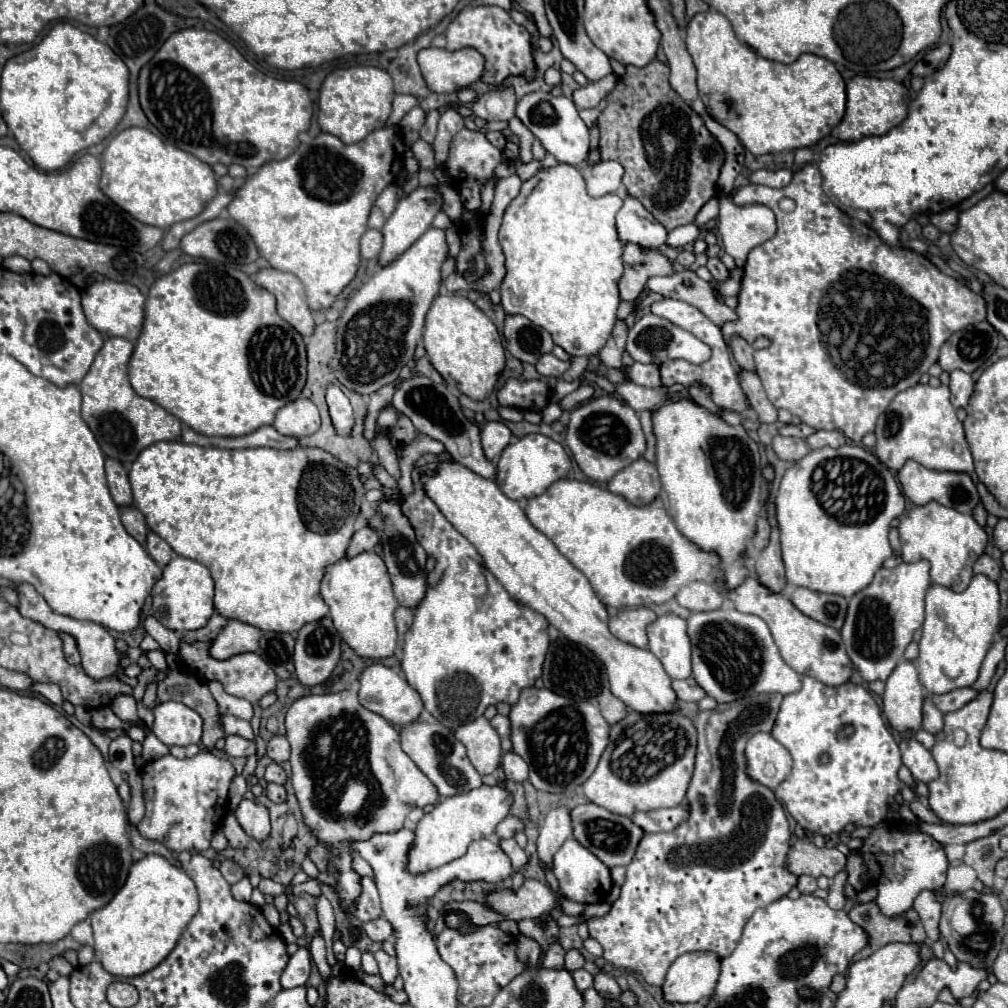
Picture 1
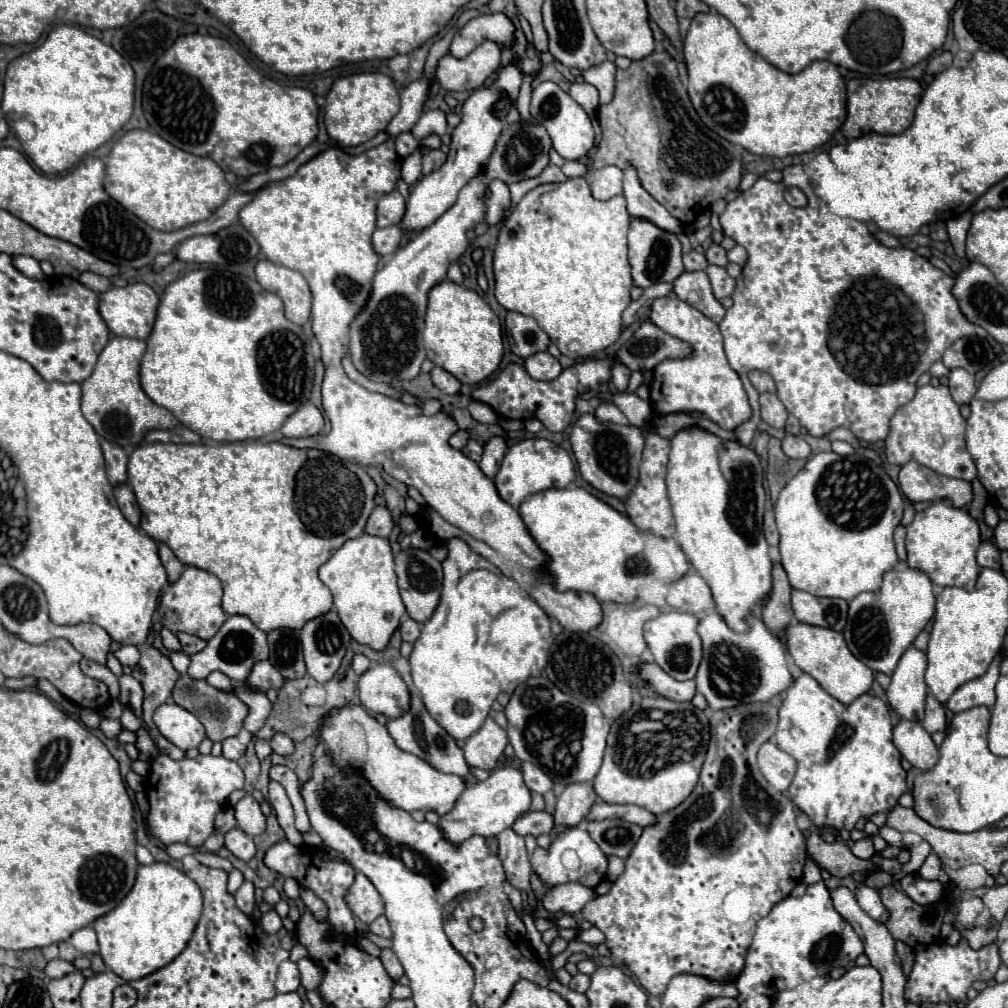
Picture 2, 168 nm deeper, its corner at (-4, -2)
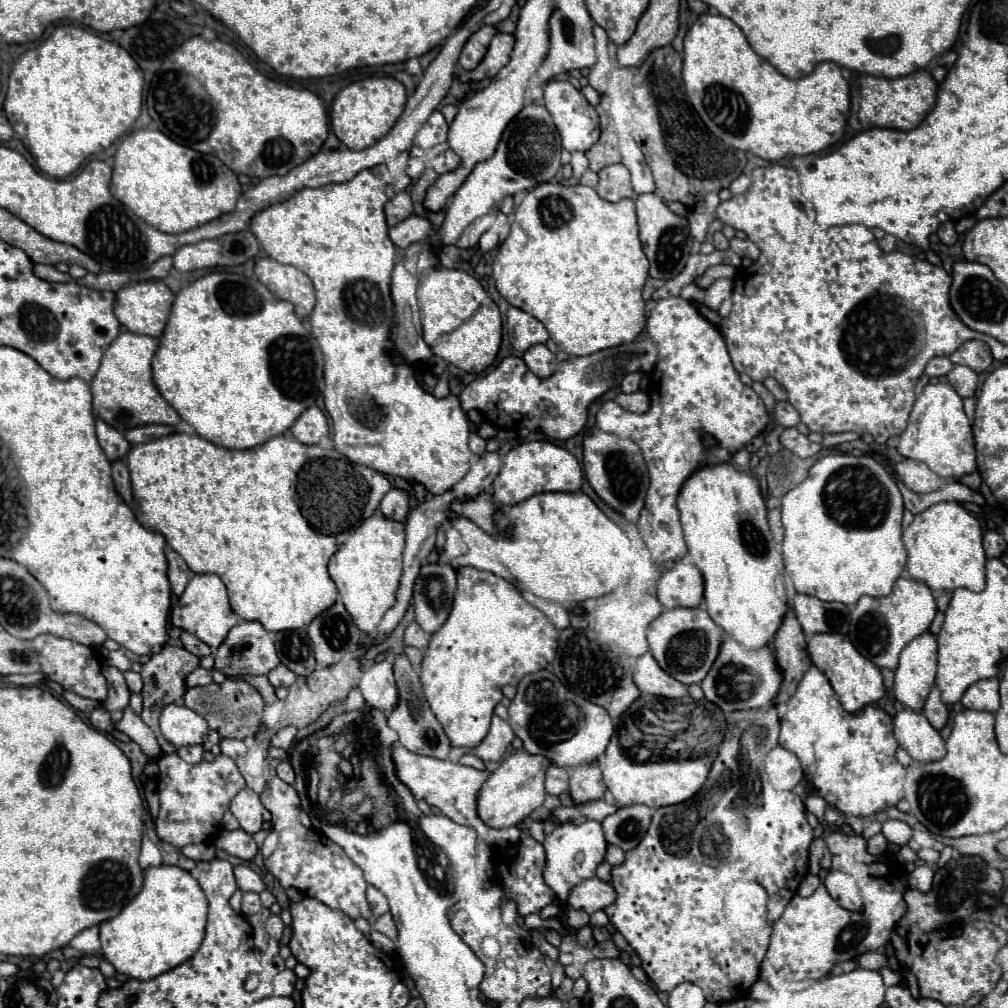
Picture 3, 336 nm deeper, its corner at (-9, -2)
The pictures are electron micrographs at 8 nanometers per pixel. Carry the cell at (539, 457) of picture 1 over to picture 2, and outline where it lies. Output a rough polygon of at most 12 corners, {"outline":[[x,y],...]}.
{"outline":[[526,439],[494,477],[518,507],[528,495],[568,487],[574,463],[560,445]]}

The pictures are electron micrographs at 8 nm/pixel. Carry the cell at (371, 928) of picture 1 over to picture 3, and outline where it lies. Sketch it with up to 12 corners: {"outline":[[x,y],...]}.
{"outline":[[391,913],[381,915],[373,929],[397,939],[397,927]]}

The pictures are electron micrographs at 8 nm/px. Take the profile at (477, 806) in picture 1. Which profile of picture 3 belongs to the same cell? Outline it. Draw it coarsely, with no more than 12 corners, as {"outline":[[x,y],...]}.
{"outline":[[515,751],[477,793],[477,815],[513,827],[543,805],[549,761]]}

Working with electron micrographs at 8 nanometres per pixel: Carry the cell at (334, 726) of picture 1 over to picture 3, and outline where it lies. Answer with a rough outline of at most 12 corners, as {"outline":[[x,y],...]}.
{"outline":[[393,745],[395,773],[417,801],[473,827],[487,845],[519,843],[517,827],[477,817],[489,771]]}

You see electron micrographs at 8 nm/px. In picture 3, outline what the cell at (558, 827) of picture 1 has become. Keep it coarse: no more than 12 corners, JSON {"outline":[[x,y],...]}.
{"outline":[[579,765],[569,777],[575,805],[601,799],[599,765]]}

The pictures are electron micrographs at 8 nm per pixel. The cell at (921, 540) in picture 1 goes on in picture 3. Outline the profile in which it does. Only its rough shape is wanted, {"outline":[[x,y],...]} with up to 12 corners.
{"outline":[[955,501],[903,531],[907,571],[939,589],[985,587],[983,529]]}

